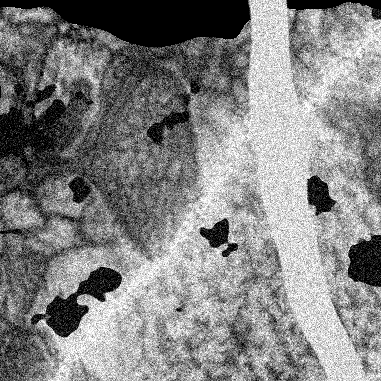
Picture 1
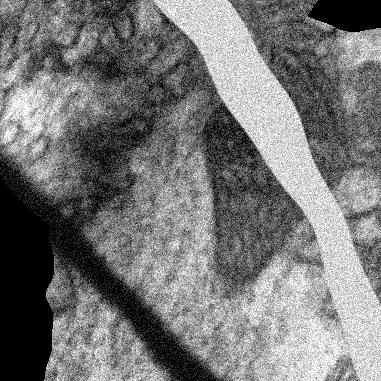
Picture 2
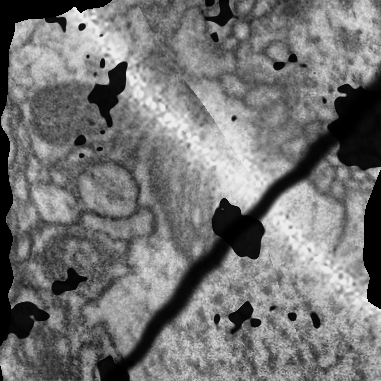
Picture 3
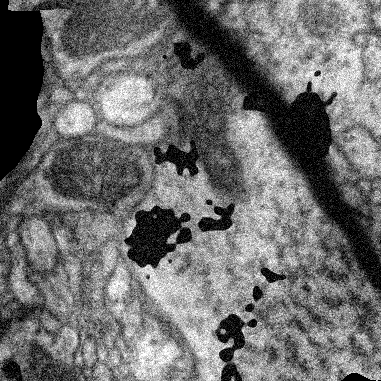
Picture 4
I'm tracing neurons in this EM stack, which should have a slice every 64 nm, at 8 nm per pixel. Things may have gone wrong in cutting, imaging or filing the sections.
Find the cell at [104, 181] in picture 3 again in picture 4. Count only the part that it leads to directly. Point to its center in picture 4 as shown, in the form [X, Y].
[129, 102]

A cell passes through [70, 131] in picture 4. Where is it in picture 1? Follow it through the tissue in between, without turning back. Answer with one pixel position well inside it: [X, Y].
[18, 211]

